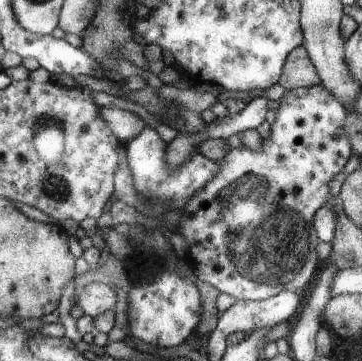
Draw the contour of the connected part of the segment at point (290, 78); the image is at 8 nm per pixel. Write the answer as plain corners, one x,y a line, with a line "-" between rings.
303,45
297,47
288,56
283,75
278,84
285,88
287,92
321,85
317,69
313,66

